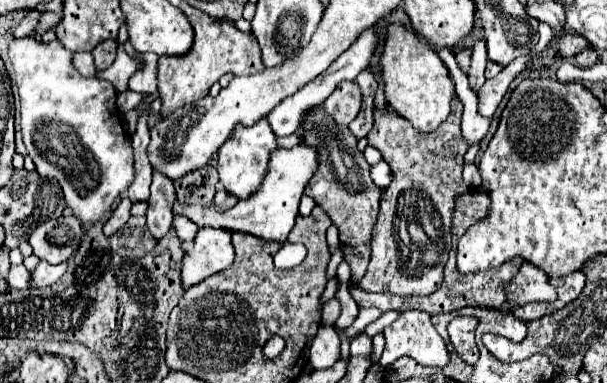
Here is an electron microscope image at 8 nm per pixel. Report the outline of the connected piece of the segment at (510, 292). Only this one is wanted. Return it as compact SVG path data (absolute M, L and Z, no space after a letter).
M522 263L518 275L506 287L506 303L502 303L500 311L510 313L514 307L522 307L532 301L554 301L556 291L548 283L548 277L542 269L532 263Z

